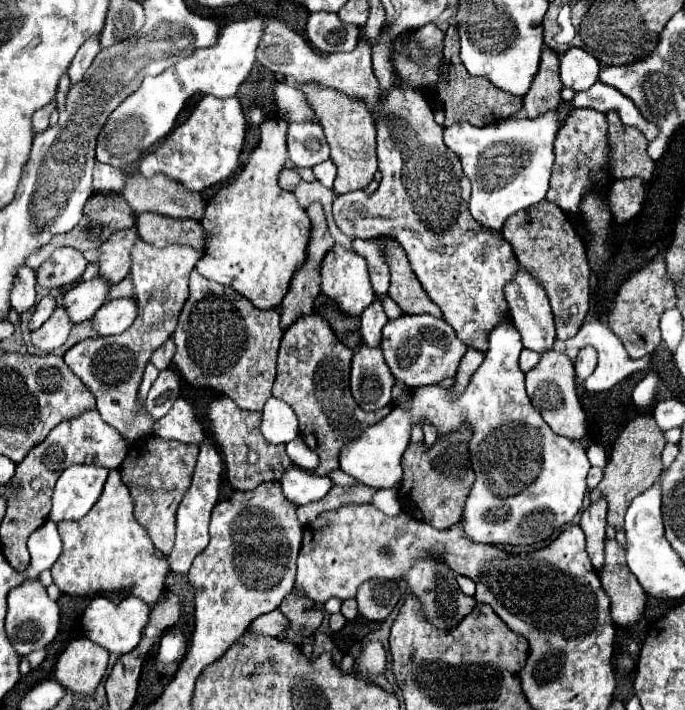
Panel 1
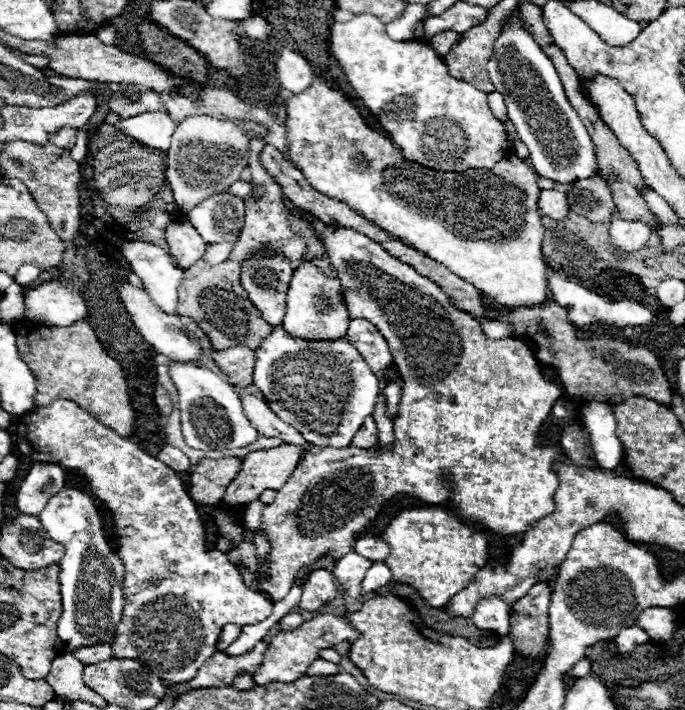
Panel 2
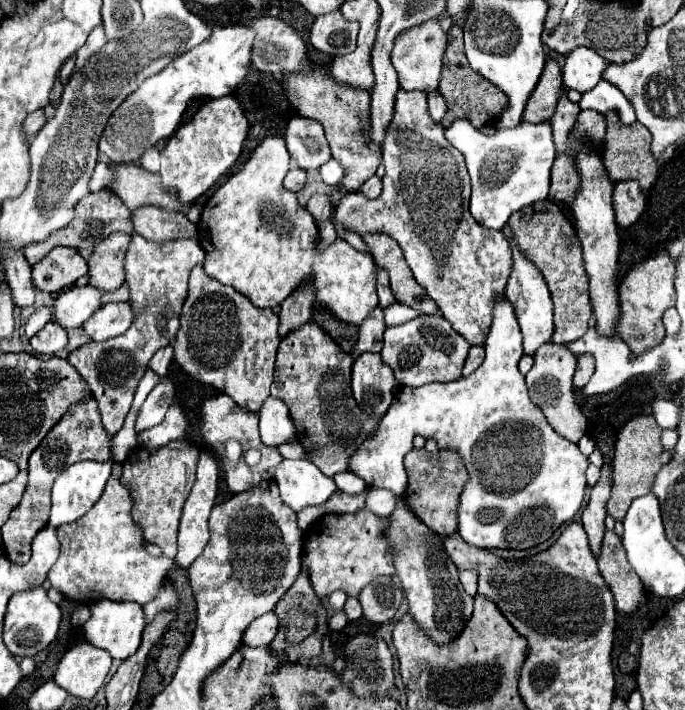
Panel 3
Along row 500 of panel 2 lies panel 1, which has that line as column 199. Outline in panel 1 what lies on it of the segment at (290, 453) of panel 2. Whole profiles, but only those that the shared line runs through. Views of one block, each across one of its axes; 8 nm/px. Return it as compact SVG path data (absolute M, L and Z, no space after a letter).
M144 212L136 216L138 236L156 246L164 248L168 244L186 244L196 250L204 250L204 228L192 218L170 218L154 212Z

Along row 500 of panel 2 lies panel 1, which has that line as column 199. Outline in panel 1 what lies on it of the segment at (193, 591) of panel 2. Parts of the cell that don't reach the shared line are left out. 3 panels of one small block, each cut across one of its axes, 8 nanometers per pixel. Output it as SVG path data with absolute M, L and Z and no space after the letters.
M204 96L190 118L176 130L172 130L172 134L168 134L164 144L156 150L160 172L166 174L170 180L182 184L188 192L202 192L208 186L228 180L236 172L244 136L246 118L238 98Z

